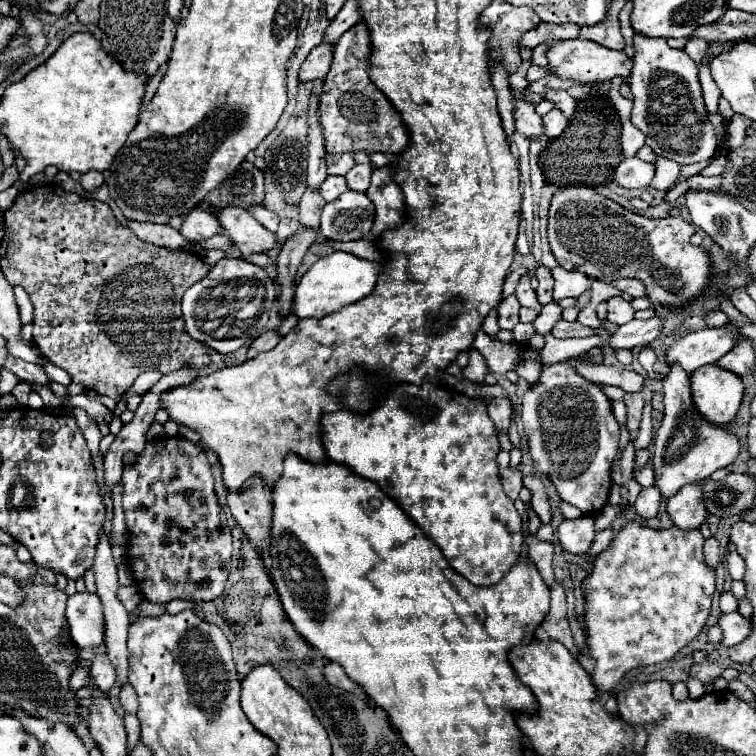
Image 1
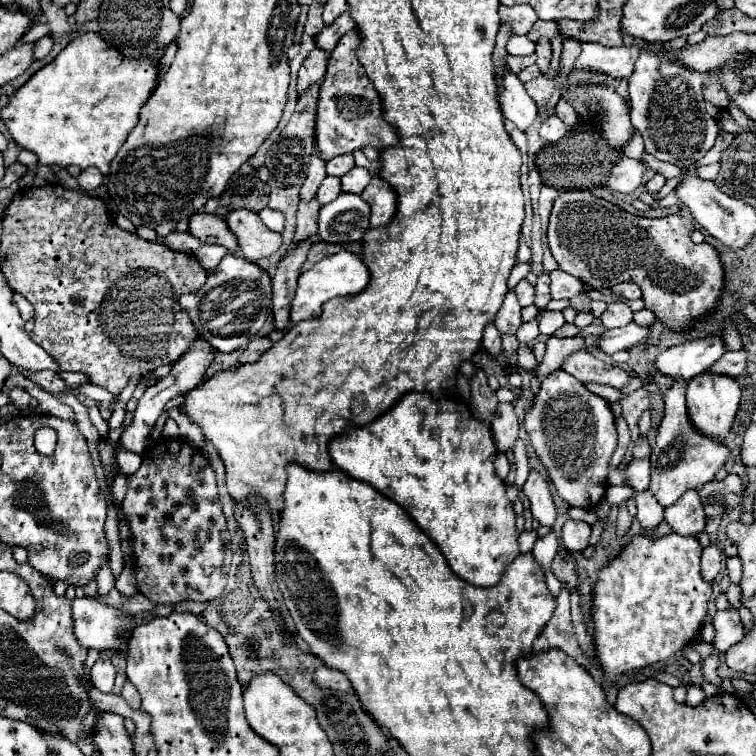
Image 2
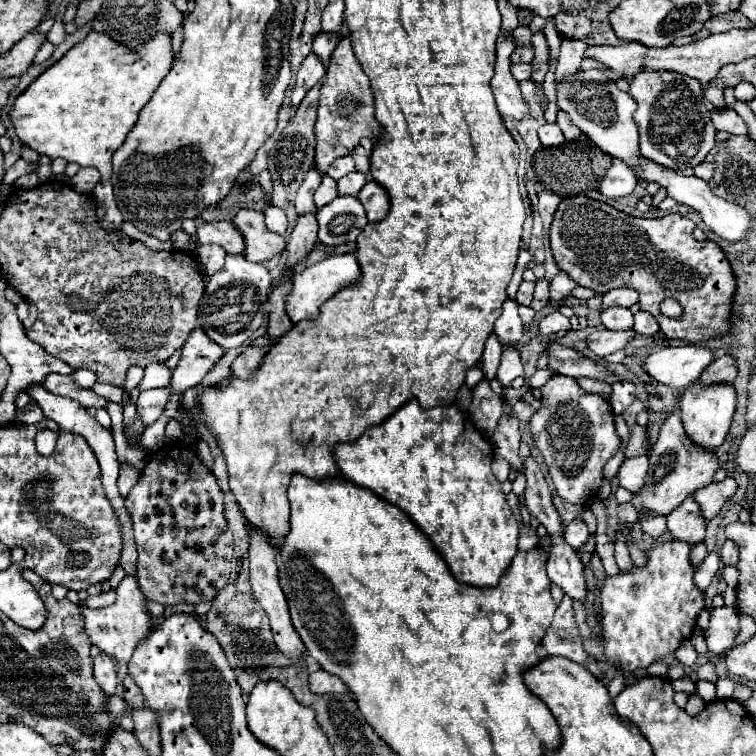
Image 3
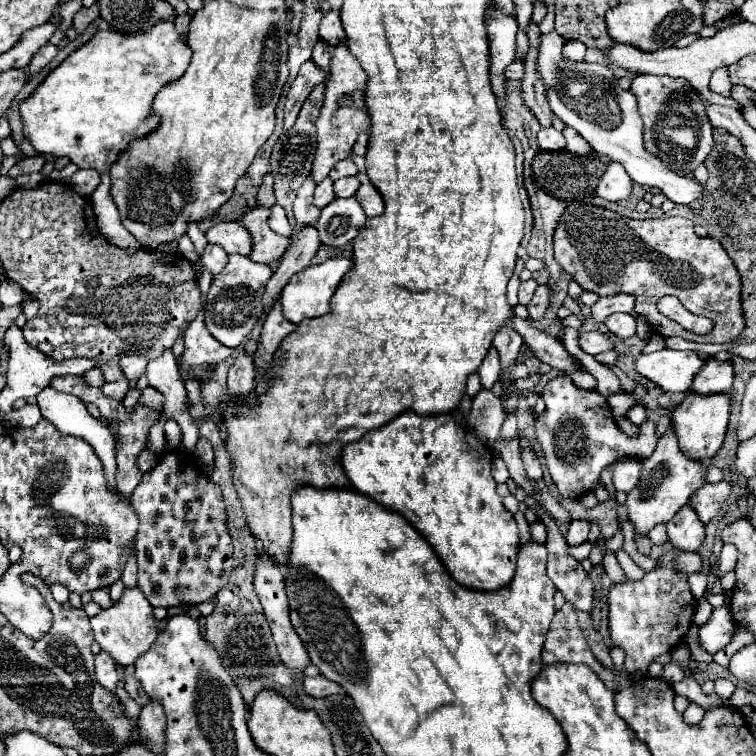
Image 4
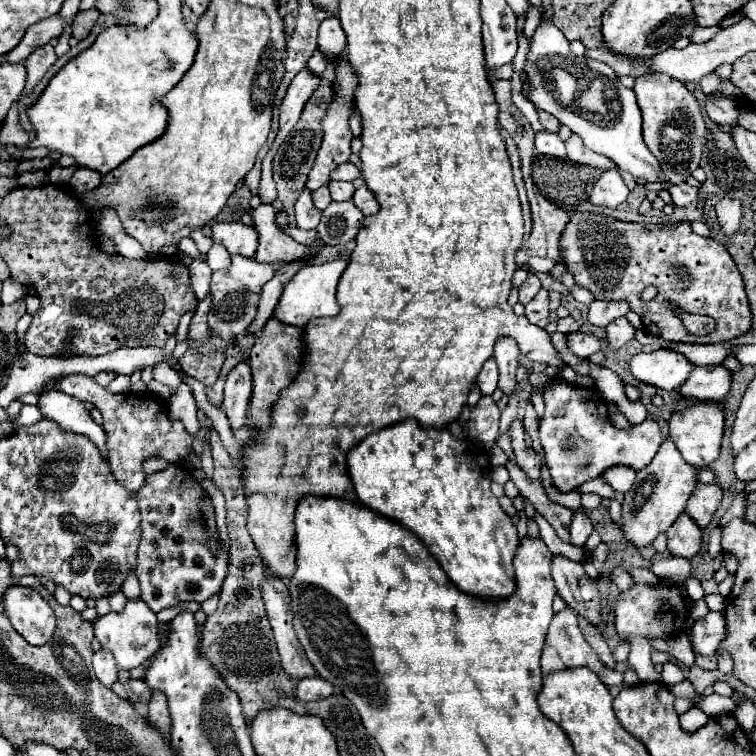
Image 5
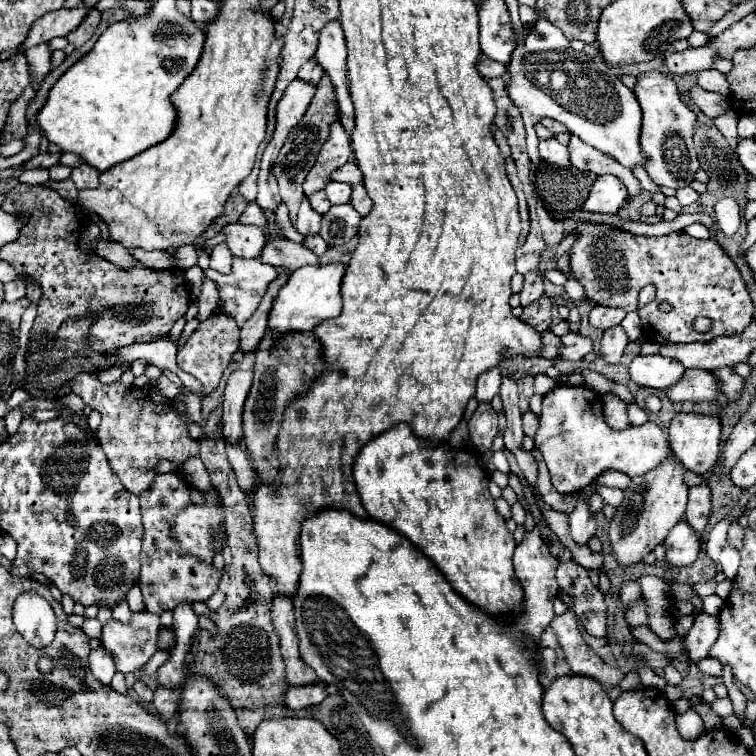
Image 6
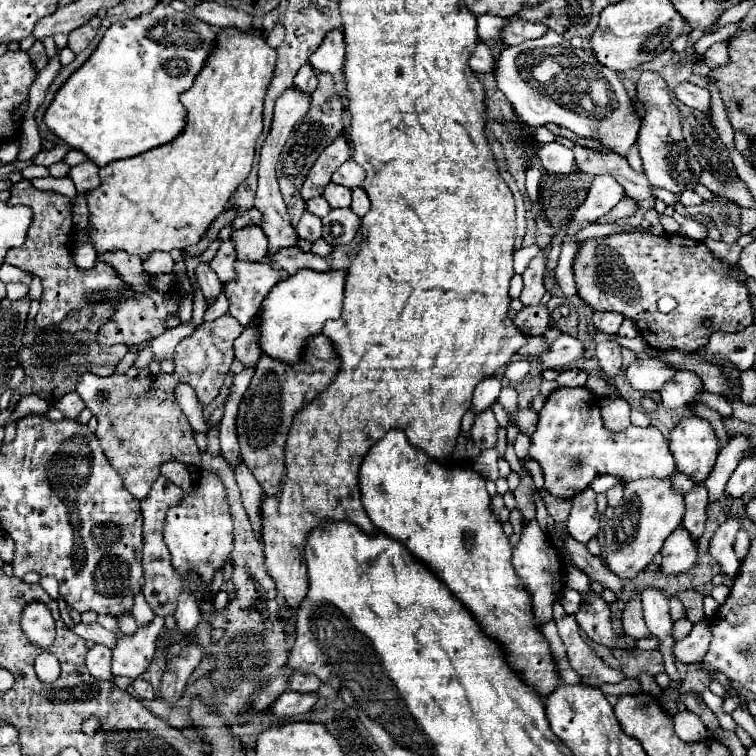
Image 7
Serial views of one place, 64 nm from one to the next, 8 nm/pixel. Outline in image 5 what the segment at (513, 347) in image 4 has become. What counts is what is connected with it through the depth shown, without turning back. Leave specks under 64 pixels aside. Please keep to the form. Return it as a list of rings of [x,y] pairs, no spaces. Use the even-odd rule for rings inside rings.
[[[500,338],[496,342],[496,352],[494,358],[498,362],[498,370],[500,370],[500,382],[498,388],[506,394],[512,396],[516,390],[516,366],[518,366],[518,356],[520,350],[516,346],[516,342],[512,338]]]

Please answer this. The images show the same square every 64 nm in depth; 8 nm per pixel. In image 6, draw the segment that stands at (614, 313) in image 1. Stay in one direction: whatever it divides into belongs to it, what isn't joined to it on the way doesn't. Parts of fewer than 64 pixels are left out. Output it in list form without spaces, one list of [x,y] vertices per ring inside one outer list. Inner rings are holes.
[[[614,326],[610,330],[604,332],[604,338],[600,342],[600,350],[598,354],[608,362],[608,364],[620,364],[622,360],[622,352],[628,344],[628,336],[624,334],[622,326]]]

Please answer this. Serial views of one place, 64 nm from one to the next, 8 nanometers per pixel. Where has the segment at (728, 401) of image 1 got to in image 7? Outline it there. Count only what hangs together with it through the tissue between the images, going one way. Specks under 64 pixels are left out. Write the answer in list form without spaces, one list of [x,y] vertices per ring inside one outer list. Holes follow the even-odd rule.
[[[696,416],[684,418],[670,432],[670,452],[676,470],[692,478],[696,484],[704,482],[712,472],[718,456],[718,438],[708,420]]]

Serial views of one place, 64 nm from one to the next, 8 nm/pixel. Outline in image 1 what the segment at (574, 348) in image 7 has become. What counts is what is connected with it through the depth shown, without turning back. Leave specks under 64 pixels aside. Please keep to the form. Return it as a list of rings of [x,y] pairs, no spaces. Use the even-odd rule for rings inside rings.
[[[654,316],[652,320],[630,320],[628,324],[618,326],[618,330],[612,336],[608,336],[608,344],[612,350],[632,350],[636,346],[644,346],[656,340],[660,336],[660,328],[662,322],[658,316]]]

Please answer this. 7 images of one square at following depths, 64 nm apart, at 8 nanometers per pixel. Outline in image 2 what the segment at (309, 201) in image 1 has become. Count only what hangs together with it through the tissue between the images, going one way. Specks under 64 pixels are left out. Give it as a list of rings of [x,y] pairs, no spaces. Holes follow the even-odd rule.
[[[316,200],[300,202],[296,232],[294,232],[294,238],[292,238],[294,244],[316,236],[316,232],[318,232],[318,210],[320,210],[320,204]]]

